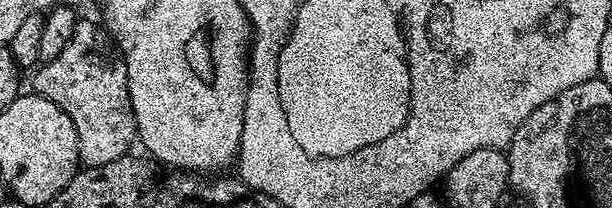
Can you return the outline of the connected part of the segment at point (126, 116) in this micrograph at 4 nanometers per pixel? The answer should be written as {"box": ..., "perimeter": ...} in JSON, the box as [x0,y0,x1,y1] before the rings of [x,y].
{"box":[32,19,138,167],"perimeter":[[[78,19],[75,34],[63,54],[44,61],[33,74],[32,91],[55,102],[71,118],[79,142],[79,161],[84,167],[107,166],[107,162],[130,155],[129,147],[138,135],[125,61],[100,23]]]}

